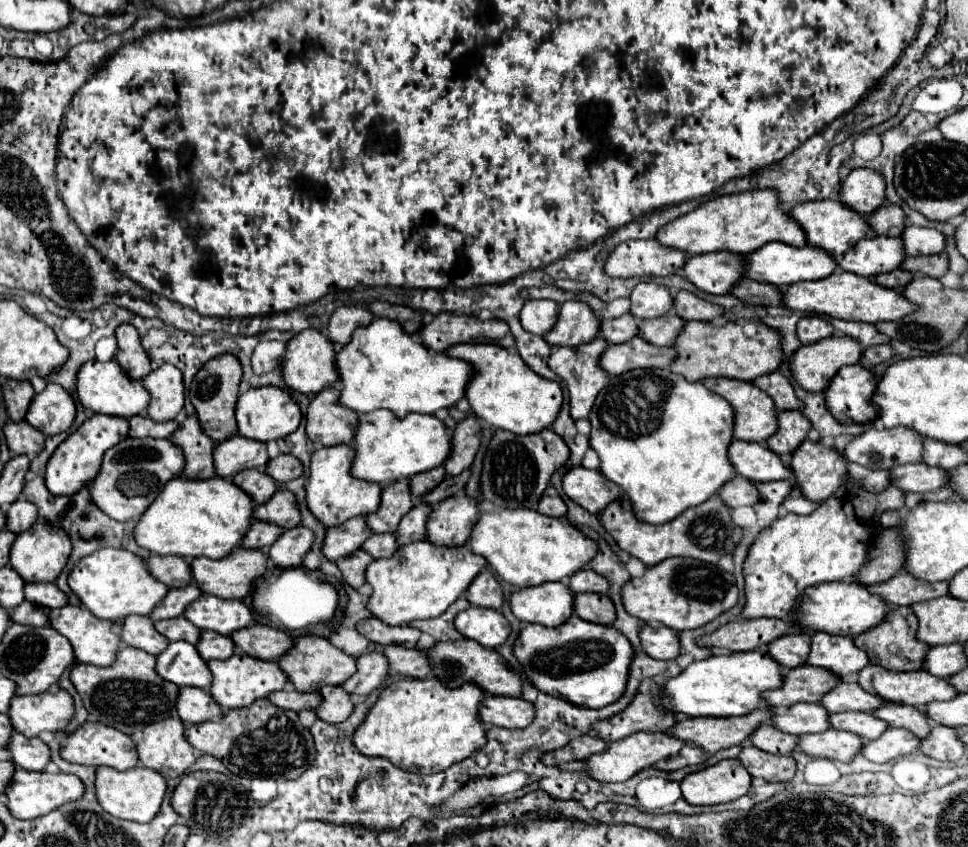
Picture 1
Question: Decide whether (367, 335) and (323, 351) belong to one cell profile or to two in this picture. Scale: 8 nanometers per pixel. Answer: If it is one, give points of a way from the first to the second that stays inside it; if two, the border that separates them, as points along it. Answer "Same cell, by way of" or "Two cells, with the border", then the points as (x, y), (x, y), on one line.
Two cells, with the border (337, 353), (336, 357), (334, 358), (334, 366), (337, 367), (340, 388)

